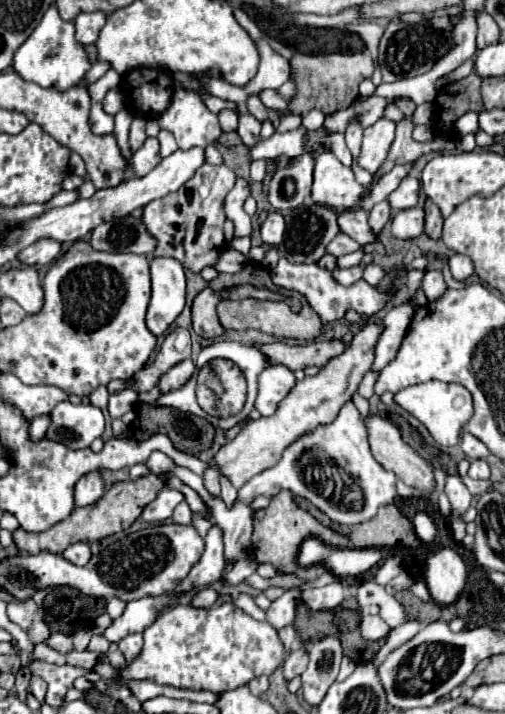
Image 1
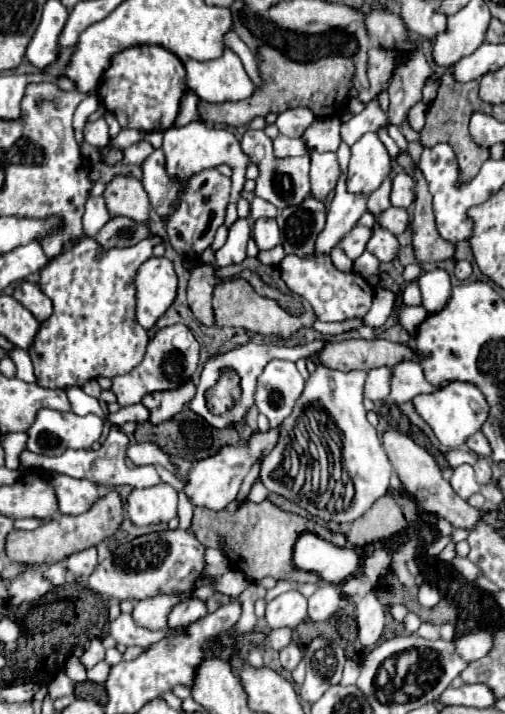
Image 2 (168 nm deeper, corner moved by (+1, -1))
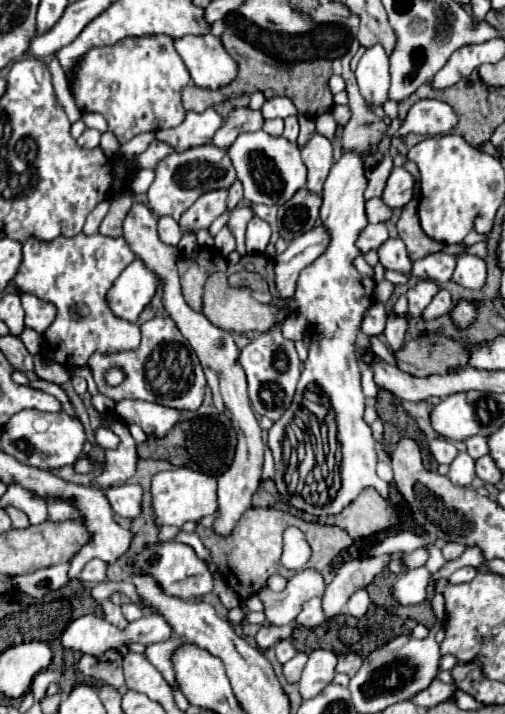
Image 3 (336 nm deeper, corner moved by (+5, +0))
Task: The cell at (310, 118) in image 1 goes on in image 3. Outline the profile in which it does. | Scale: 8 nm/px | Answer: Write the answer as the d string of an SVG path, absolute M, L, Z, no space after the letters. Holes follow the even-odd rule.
M295 115L291 117L285 117L285 131L283 131L283 137L291 143L297 143L297 135L299 135L299 119Z

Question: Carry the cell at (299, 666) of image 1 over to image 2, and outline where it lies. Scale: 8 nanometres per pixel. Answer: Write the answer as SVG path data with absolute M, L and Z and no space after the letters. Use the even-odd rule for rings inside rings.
M291 642L281 650L281 666L287 670L293 670L301 658L303 658L303 650L295 642Z

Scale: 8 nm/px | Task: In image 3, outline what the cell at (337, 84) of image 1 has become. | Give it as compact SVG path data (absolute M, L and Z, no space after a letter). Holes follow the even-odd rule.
M225 31L225 35L221 37L221 43L225 45L227 53L239 63L239 75L233 83L229 83L227 87L221 87L219 91L207 91L207 89L201 89L195 85L187 85L183 89L183 107L187 111L203 113L205 109L215 107L227 99L241 97L241 95L253 95L257 91L261 91L265 95L265 99L287 97L293 101L293 105L297 107L297 111L301 115L307 115L313 119L317 119L317 115L329 113L333 109L333 95L329 91L329 77L333 75L333 67L331 67L329 59L315 59L315 61L301 61L301 63L279 63L231 31Z

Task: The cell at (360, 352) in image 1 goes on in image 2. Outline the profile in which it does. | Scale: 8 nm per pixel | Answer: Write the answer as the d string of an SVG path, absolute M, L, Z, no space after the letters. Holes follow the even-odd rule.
M269 430L269 432L255 432L253 438L249 442L245 442L243 446L225 446L221 448L221 452L217 456L199 460L189 474L185 476L185 488L183 492L187 494L189 502L197 508L207 508L207 510L223 510L227 508L229 502L235 500L241 480L245 478L245 474L249 472L249 468L253 466L253 462L257 462L259 458L267 456L273 446L277 444L279 438L279 430Z

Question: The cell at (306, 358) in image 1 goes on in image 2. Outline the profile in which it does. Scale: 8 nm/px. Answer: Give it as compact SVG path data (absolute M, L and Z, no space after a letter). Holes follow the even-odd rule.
M341 340L329 342L317 356L317 362L333 370L371 370L379 366L393 368L399 360L417 360L417 352L405 344L389 340Z

